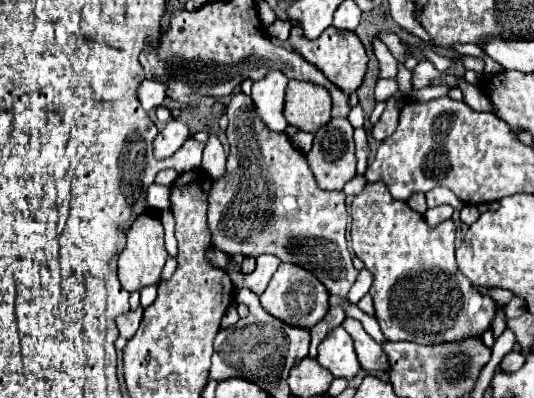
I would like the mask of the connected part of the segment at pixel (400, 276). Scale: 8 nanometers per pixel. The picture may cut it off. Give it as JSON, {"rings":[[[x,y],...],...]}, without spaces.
{"rings":[[[384,182],[366,184],[364,192],[358,194],[352,202],[352,250],[372,272],[374,282],[370,294],[374,298],[376,320],[382,328],[382,334],[388,340],[410,340],[420,344],[452,342],[456,338],[466,338],[472,334],[482,334],[490,328],[494,320],[494,300],[480,294],[464,274],[460,274],[454,260],[454,222],[442,222],[436,228],[430,228],[424,222],[424,216],[414,212],[406,202],[396,202]]]}

